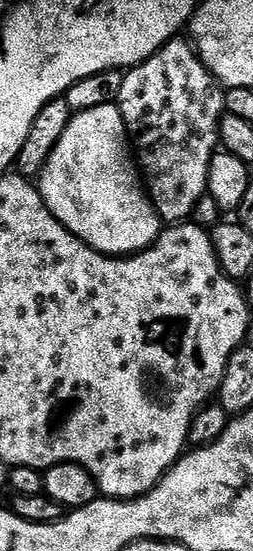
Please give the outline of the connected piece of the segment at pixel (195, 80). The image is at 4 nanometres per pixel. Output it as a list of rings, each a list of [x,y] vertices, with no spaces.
[[[182,36],[172,37],[149,59],[123,73],[117,104],[137,168],[160,222],[168,226],[184,224],[192,216],[198,201],[207,196],[209,165],[221,145],[219,124],[227,107],[224,86],[218,84],[207,70],[190,40]]]

